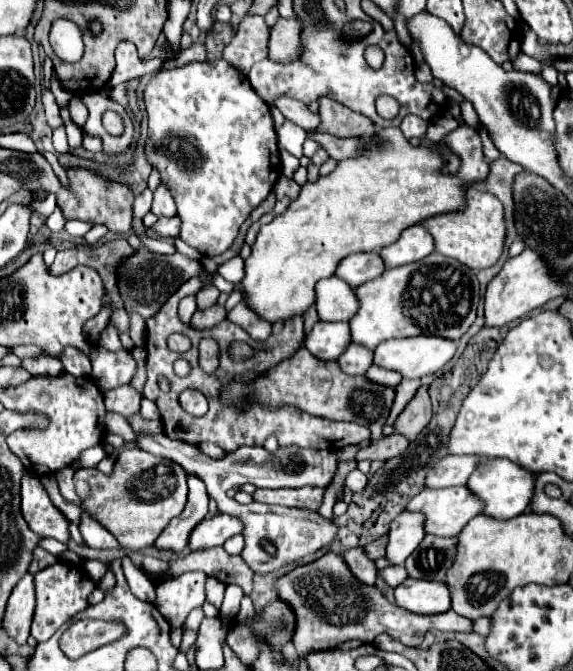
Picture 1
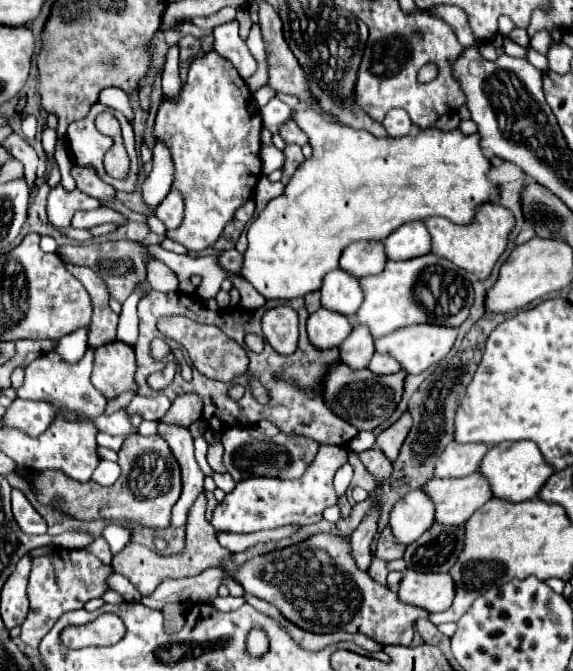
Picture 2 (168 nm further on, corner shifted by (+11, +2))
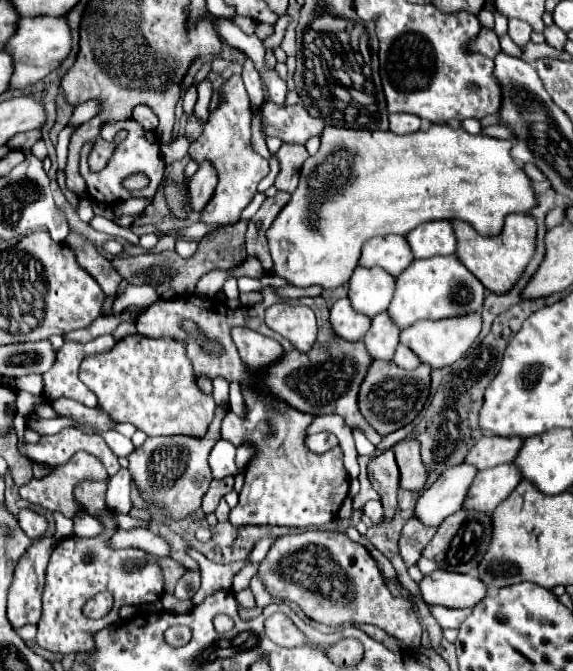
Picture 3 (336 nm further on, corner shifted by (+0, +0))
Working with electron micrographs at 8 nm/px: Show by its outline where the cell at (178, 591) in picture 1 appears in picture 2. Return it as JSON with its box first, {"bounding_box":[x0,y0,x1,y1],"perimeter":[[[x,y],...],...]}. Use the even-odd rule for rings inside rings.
{"bounding_box":[140,533,428,645],"perimeter":[[[316,533],[316,535],[310,535],[308,539],[304,539],[300,543],[288,545],[284,549],[276,549],[276,551],[270,551],[266,555],[256,555],[250,561],[246,561],[244,565],[240,565],[234,573],[220,569],[220,567],[212,567],[208,571],[202,571],[196,577],[166,579],[152,595],[142,597],[140,603],[150,607],[150,609],[162,609],[166,603],[184,603],[184,601],[212,603],[214,597],[216,597],[216,589],[224,579],[234,579],[236,583],[240,583],[244,587],[246,593],[276,605],[288,621],[292,621],[298,627],[312,631],[312,633],[336,633],[336,631],[360,633],[362,631],[364,635],[368,635],[370,639],[374,639],[382,645],[410,645],[414,621],[420,619],[420,617],[424,617],[424,619],[428,617],[428,611],[400,603],[396,593],[392,593],[388,587],[374,581],[368,575],[368,571],[360,571],[356,567],[356,561],[352,559],[352,553],[350,553],[350,547],[348,547],[348,537],[334,537],[330,533]]]}

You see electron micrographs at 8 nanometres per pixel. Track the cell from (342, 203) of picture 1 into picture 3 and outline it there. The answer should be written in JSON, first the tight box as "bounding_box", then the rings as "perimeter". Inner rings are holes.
{"bounding_box":[267,125,537,289],"perimeter":[[[327,125],[321,133],[321,149],[305,161],[299,187],[267,229],[273,257],[271,275],[285,279],[293,287],[319,285],[335,289],[349,281],[361,247],[371,237],[389,233],[407,235],[417,225],[437,219],[461,219],[481,235],[499,233],[505,215],[525,213],[537,205],[531,181],[509,157],[511,145],[511,141],[469,135],[461,127],[453,129],[449,125],[431,125],[427,131],[411,135]]]}

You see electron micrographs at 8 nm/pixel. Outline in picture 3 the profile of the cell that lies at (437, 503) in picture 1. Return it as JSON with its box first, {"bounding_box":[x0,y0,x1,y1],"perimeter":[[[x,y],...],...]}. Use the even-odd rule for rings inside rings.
{"bounding_box":[463,463,519,513],"perimeter":[[[511,463],[479,471],[465,495],[463,509],[491,513],[517,485],[519,473],[515,473],[515,465]]]}

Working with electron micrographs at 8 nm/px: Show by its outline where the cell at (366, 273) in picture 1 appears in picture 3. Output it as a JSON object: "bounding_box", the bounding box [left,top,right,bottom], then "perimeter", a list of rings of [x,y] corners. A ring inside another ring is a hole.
{"bounding_box":[359,237,413,277],"perimeter":[[[373,237],[363,245],[359,265],[361,267],[381,267],[389,275],[397,277],[413,261],[411,249],[405,237]]]}

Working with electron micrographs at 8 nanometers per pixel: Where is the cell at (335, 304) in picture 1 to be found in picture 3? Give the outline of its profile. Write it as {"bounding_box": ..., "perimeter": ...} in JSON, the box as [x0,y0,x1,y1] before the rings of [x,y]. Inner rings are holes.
{"bounding_box":[349,267,395,317],"perimeter":[[[357,267],[349,279],[349,301],[351,307],[367,317],[383,313],[391,301],[395,289],[395,277],[379,267]]]}

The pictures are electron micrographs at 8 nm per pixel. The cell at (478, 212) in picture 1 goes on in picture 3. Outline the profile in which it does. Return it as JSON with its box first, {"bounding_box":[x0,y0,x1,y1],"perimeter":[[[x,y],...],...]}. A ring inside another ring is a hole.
{"bounding_box":[451,213,537,293],"perimeter":[[[511,213],[505,219],[503,231],[499,235],[479,235],[471,225],[465,221],[451,221],[453,233],[457,237],[457,259],[493,293],[507,293],[515,281],[519,279],[521,271],[529,263],[533,251],[535,251],[535,233],[537,225],[529,213]]]}

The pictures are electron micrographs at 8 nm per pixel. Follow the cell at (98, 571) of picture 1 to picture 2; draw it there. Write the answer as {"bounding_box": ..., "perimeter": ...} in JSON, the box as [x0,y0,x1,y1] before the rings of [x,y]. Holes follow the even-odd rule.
{"bounding_box":[107,573,142,602],"perimeter":[[[113,573],[108,577],[107,583],[110,589],[119,593],[126,602],[140,602],[142,599],[142,595],[136,587],[121,574]]]}

